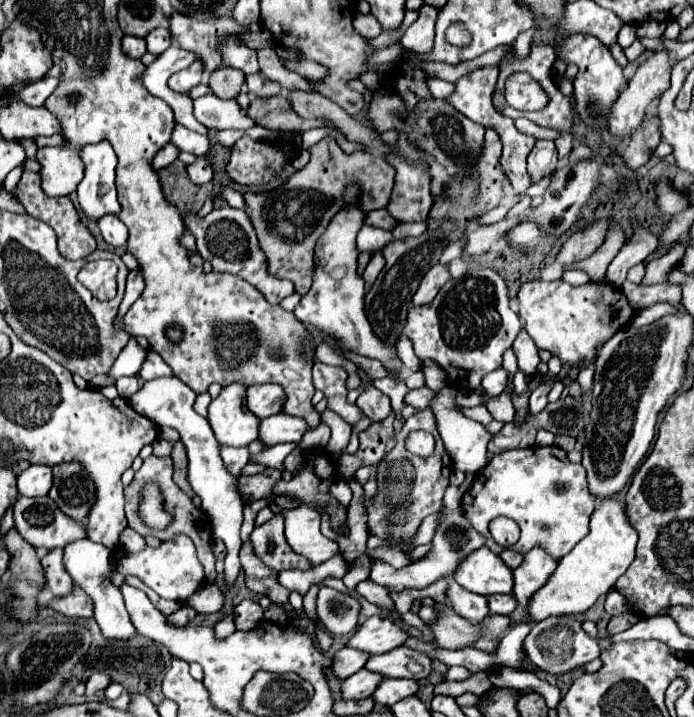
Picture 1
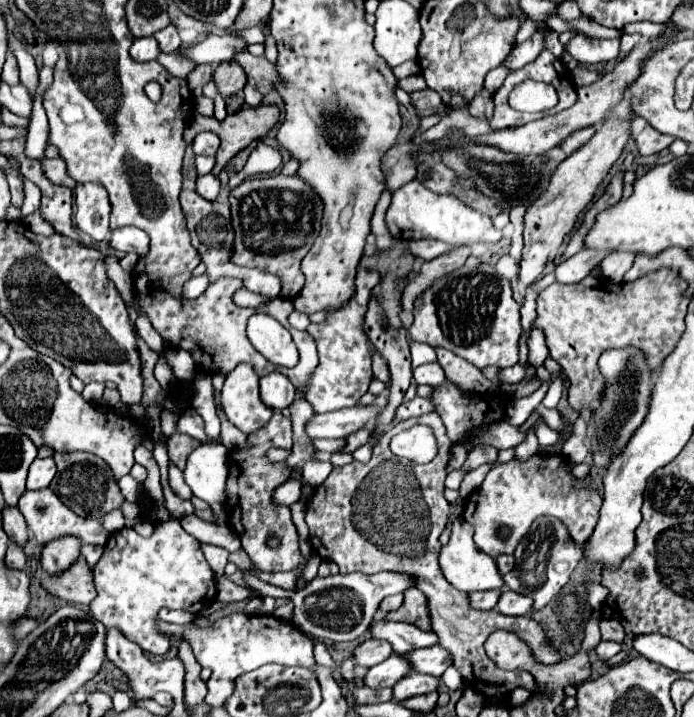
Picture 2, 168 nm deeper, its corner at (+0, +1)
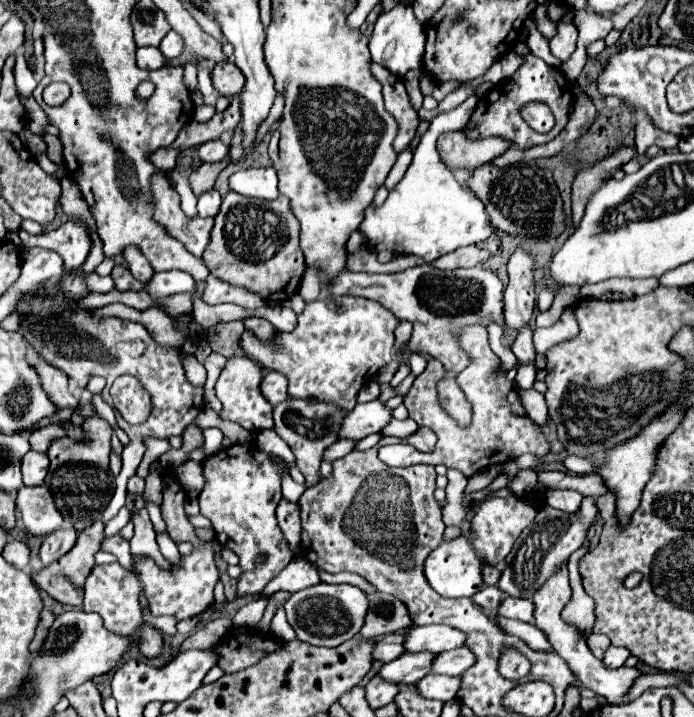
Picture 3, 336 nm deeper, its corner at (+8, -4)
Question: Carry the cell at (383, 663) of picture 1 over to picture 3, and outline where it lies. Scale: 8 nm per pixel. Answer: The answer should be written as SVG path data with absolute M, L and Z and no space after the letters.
M461 646L451 652L437 654L431 664L431 672L433 674L447 674L447 676L461 676L473 662L475 662L473 652L465 646Z

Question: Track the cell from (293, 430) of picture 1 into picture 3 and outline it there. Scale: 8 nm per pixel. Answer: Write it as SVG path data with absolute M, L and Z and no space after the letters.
M379 400L357 404L349 414L345 414L341 428L337 432L339 440L361 440L369 434L379 432L391 420L391 410L387 410Z

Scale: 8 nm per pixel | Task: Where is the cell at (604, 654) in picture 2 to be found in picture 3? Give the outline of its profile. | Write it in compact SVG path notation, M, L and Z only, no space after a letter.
M609 646L605 650L605 656L603 656L603 664L609 666L609 668L619 668L623 666L623 662L627 660L629 656L629 650L627 648L617 648L617 646Z

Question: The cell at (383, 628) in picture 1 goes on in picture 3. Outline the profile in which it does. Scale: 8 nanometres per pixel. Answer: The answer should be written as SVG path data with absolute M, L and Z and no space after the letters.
M435 624L435 626L411 626L405 632L405 652L447 652L465 644L463 632Z

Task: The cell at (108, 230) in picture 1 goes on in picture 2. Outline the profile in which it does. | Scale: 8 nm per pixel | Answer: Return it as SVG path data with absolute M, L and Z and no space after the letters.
M121 227L121 229L113 231L111 233L111 245L117 251L135 253L139 257L147 255L147 251L149 251L147 233L143 233L141 229L135 229L135 227Z

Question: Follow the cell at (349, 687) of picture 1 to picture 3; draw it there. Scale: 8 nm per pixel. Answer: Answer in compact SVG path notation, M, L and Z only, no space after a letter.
M415 652L415 654L401 654L399 658L383 664L379 670L379 678L393 682L393 684L415 684L423 676L431 672L431 660L435 654L431 652Z

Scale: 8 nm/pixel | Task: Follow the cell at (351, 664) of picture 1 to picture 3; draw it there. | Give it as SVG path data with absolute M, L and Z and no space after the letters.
M387 634L375 642L371 658L379 660L379 662L391 662L401 654L403 654L403 636L401 634Z

